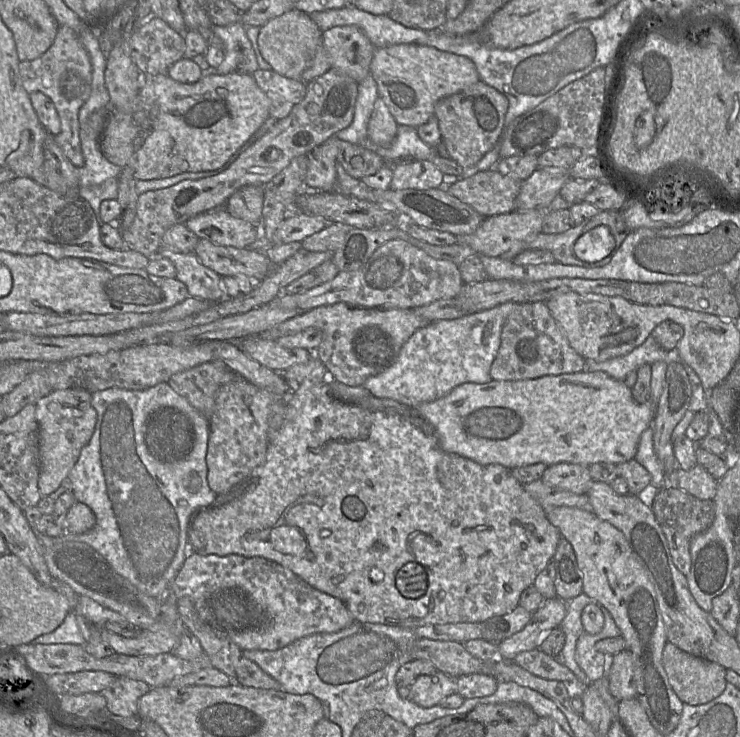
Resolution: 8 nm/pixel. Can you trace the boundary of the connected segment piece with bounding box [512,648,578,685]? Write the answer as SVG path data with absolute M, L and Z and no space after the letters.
M539 648L517 654L512 662L541 678L557 680L569 685L578 684L576 676L568 667Z

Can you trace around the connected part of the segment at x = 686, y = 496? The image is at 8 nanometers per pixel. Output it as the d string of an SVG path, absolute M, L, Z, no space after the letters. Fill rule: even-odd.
M674 484L665 485L649 493L649 497L651 497L651 509L666 536L673 562L679 571L687 576L691 568L690 541L697 534L707 530L713 523L715 502L698 499Z

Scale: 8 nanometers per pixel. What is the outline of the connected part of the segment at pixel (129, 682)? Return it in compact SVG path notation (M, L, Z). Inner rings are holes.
M116 676L113 683L105 688L101 694L106 699L108 713L121 717L131 717L138 715L138 700L151 689L143 681Z

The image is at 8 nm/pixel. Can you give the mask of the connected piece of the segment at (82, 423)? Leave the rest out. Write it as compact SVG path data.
M65 389L53 391L35 404L39 426L38 489L41 498L48 497L67 480L81 450L90 441L97 423L97 412L91 400L92 394L84 389Z

